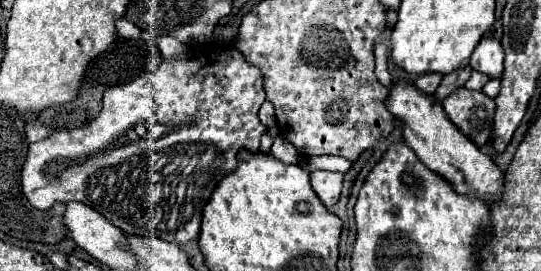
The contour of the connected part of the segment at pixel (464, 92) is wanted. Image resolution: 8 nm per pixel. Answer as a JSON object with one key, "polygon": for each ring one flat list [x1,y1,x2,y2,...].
{"polygon":[[467,88,455,90,445,98,443,110,473,144,483,146,491,138,495,102,483,92]]}

